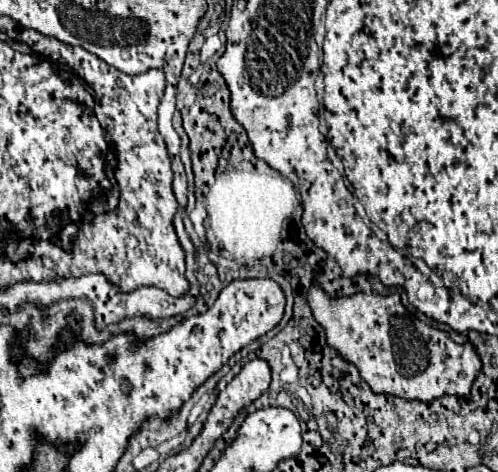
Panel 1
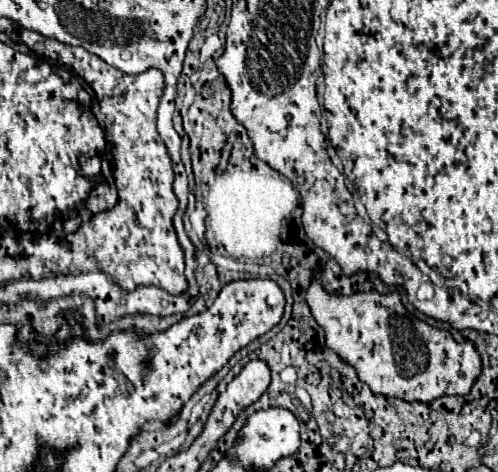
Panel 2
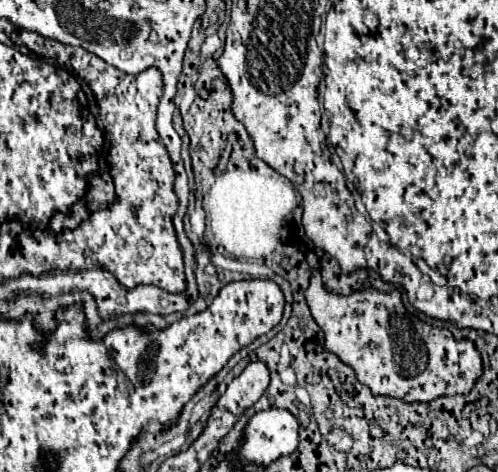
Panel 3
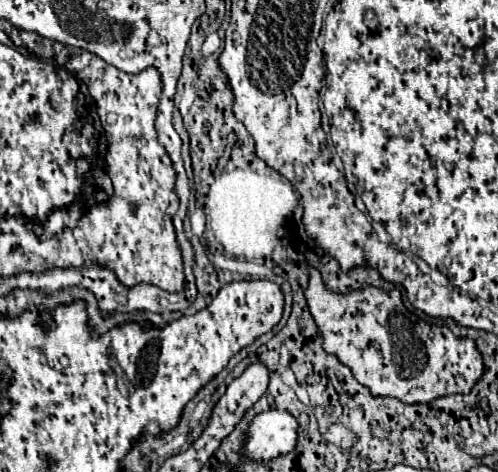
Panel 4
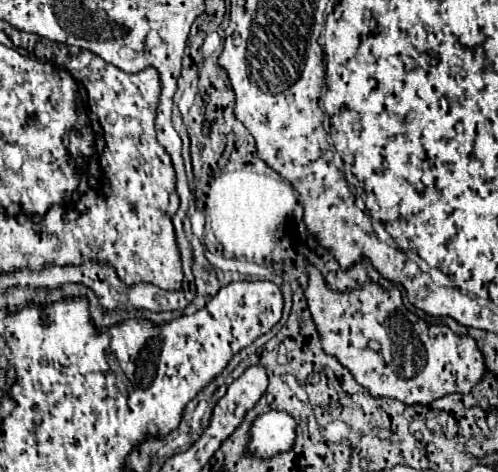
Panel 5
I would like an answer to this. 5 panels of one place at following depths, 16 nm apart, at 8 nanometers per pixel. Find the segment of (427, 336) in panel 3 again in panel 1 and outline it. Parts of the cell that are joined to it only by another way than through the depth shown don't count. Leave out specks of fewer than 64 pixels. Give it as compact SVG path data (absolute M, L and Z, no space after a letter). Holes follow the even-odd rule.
M316 284L308 292L314 318L326 330L328 344L352 362L372 392L394 394L406 400L430 402L444 394L468 394L482 364L472 344L454 344L438 328L420 322L404 310L400 296L354 294L330 300Z

